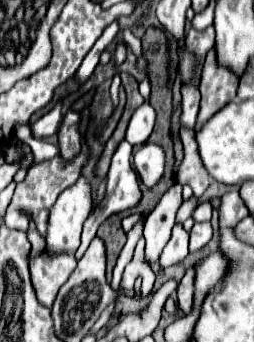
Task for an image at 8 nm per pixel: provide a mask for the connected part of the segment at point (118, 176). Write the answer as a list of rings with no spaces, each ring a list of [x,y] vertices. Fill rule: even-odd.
[[[123,141],[113,159],[111,159],[111,167],[107,173],[107,189],[105,189],[105,197],[101,199],[101,203],[97,205],[97,209],[93,211],[93,215],[85,221],[83,225],[83,235],[81,235],[81,245],[75,251],[75,259],[81,259],[83,253],[87,251],[91,239],[97,233],[97,227],[113,213],[121,213],[127,209],[133,209],[139,201],[141,201],[141,185],[139,185],[139,175],[135,173],[135,169],[131,167],[131,157],[133,157],[133,147]]]

